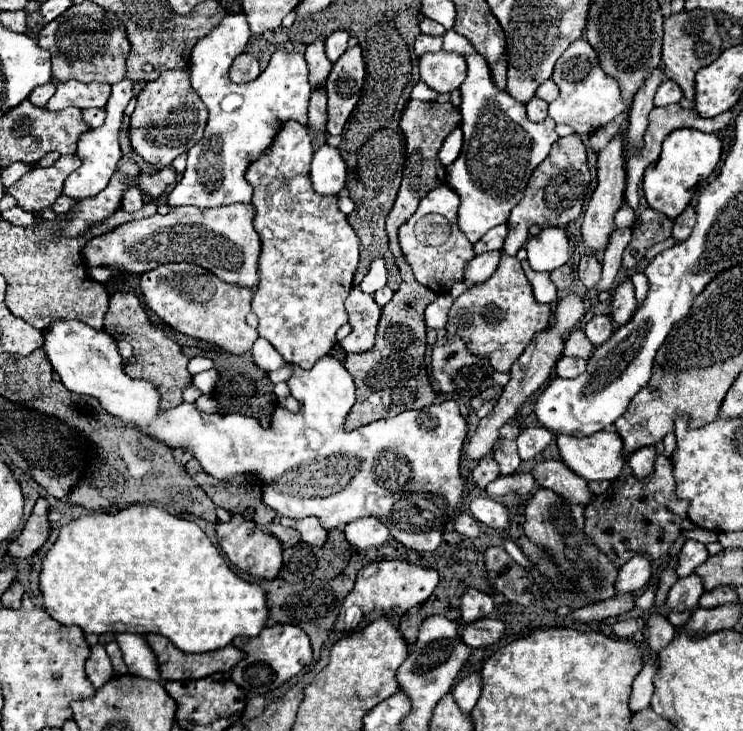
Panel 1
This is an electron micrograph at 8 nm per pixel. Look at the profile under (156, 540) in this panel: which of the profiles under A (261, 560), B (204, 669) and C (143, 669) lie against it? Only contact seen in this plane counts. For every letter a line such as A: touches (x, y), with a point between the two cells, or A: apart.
A: touches (228, 560)
B: touches (180, 648)
C: touches (131, 632)

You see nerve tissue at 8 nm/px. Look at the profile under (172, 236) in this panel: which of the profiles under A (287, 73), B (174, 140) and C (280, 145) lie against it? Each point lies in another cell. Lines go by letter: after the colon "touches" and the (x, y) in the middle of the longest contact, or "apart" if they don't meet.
A: touches (211, 207)
B: apart
C: touches (260, 244)

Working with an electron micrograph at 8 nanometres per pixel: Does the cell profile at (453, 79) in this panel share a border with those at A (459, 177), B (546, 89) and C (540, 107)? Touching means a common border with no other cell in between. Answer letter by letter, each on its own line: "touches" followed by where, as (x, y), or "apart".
A: touches (464, 60)
B: apart
C: apart

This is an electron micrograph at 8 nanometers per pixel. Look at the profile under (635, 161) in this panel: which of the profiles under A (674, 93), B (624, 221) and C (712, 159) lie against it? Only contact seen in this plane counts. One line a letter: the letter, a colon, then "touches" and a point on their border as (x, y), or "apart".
A: touches (666, 105)
B: touches (629, 204)
C: touches (666, 137)

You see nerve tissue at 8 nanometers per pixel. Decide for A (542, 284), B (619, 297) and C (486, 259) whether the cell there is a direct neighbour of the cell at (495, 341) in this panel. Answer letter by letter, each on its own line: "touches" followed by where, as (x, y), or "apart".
A: touches (531, 286)
B: apart
C: touches (491, 274)

